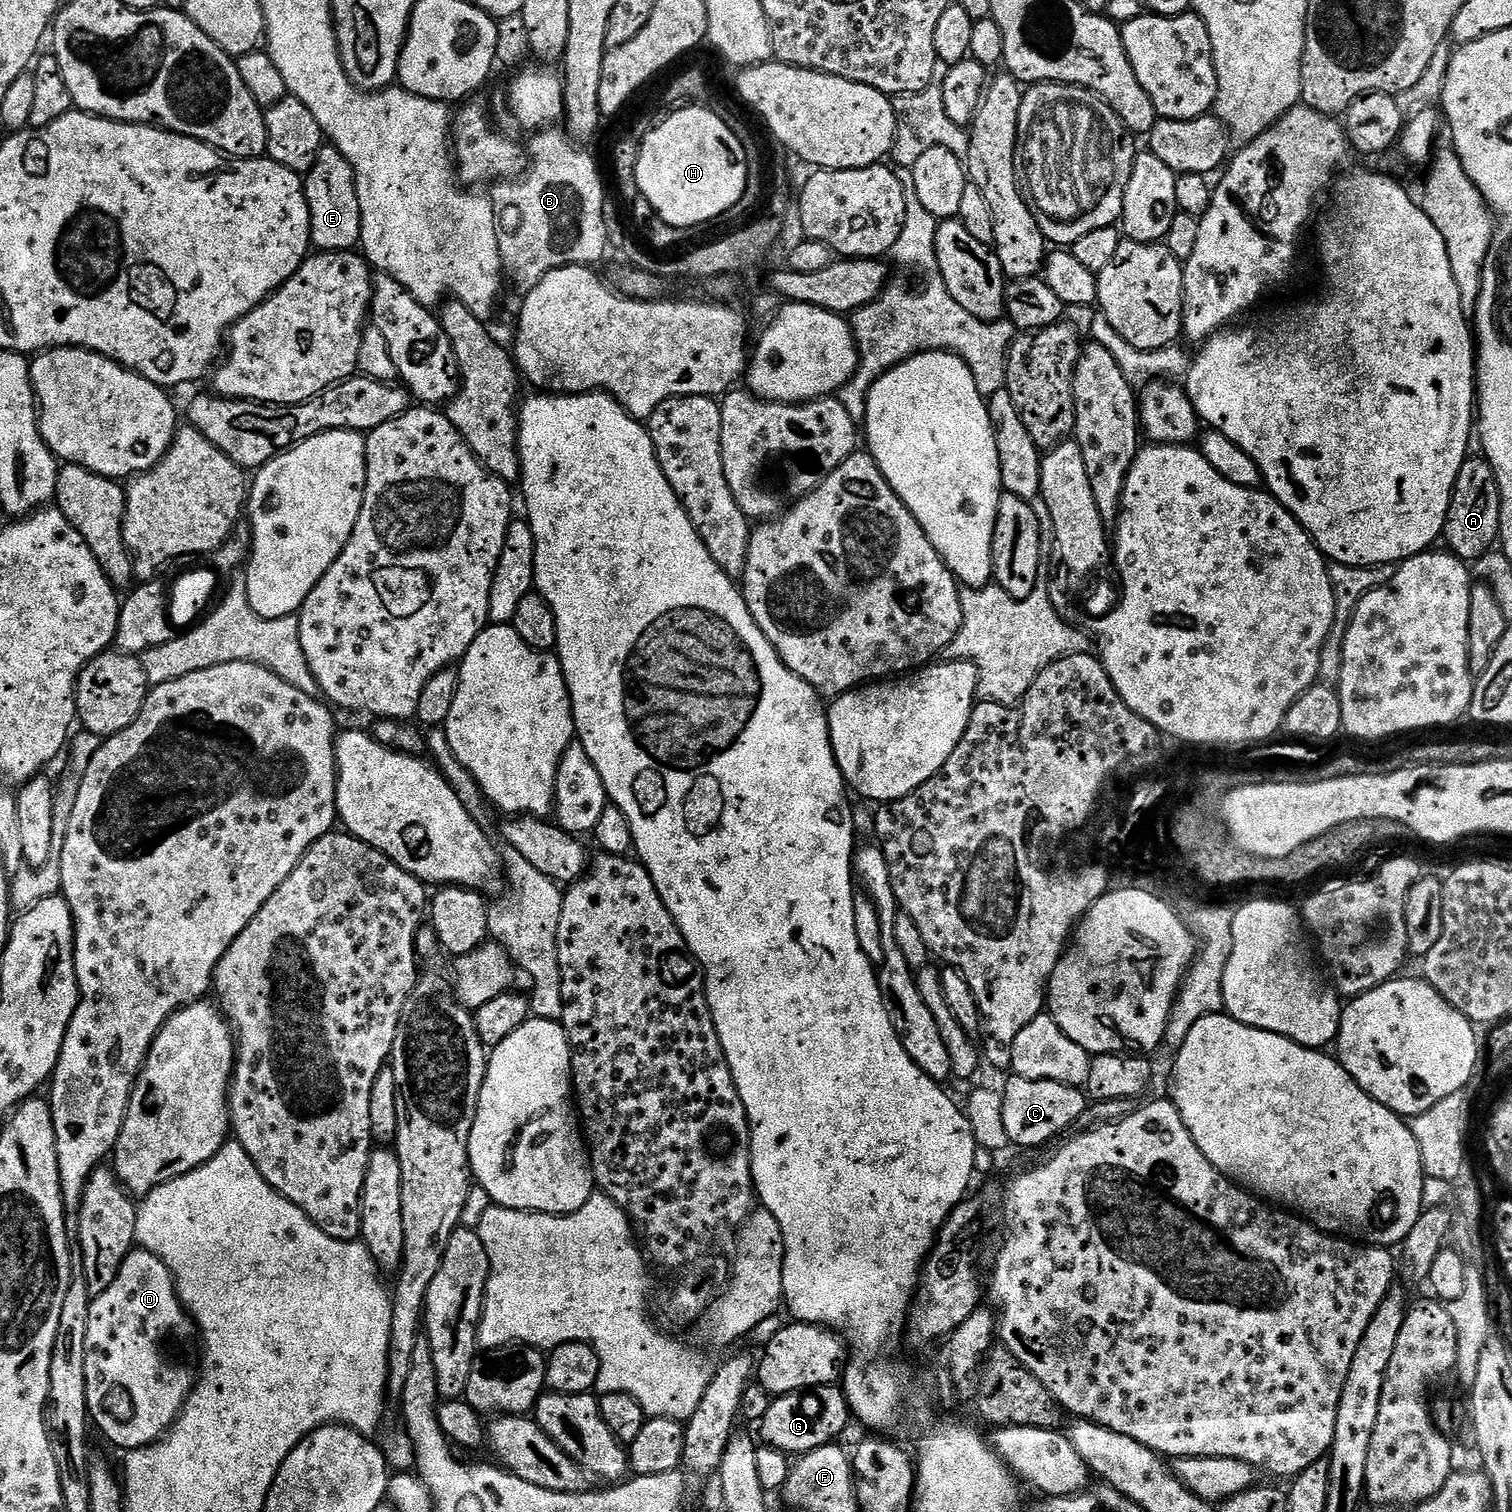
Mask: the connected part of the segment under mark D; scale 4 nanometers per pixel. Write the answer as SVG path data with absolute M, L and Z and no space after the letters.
M137 1247L110 1290L92 1298L90 1323L86 1330L86 1394L91 1419L112 1444L123 1450L155 1444L184 1408L198 1379L198 1329L176 1294L172 1272L146 1249Z

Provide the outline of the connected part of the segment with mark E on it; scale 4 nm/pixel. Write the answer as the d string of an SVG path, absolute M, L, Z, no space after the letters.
M325 146L318 162L303 177L304 193L310 210L311 247L322 252L346 252L360 242L362 218L358 210L358 190L350 162L337 148Z

